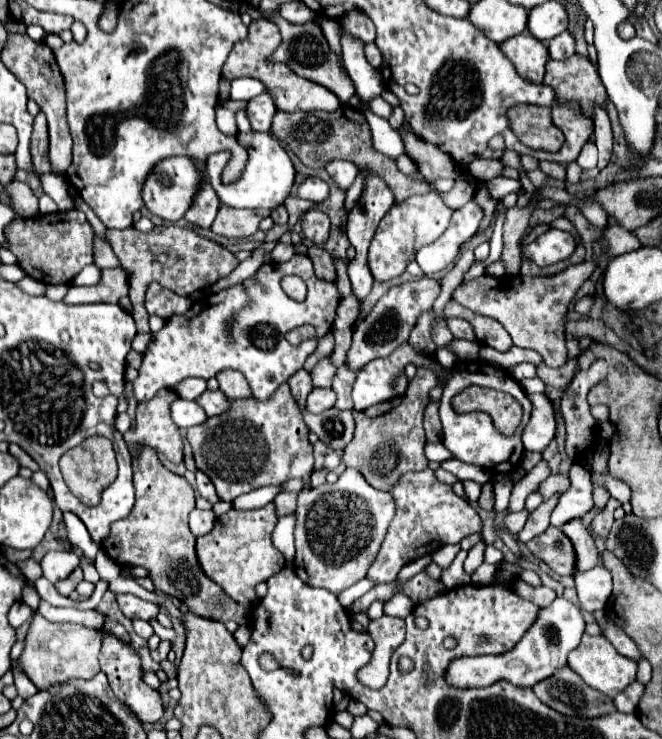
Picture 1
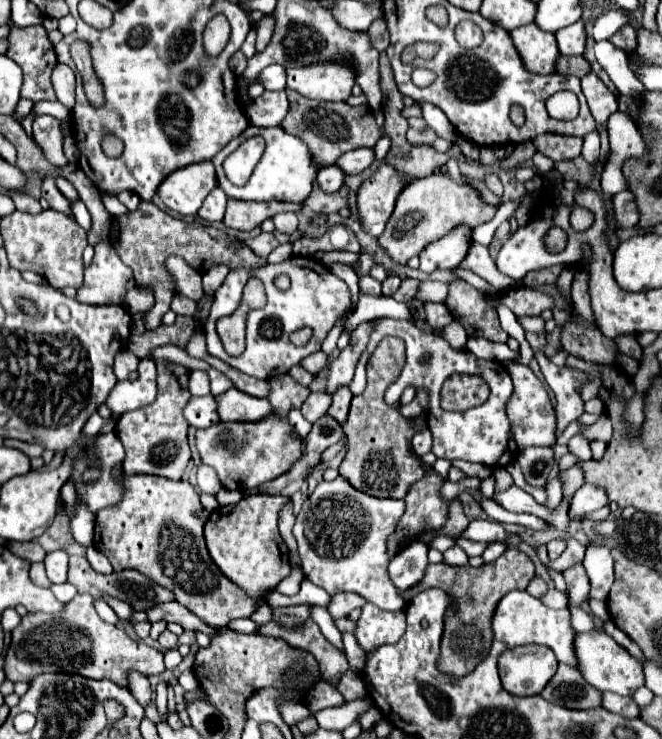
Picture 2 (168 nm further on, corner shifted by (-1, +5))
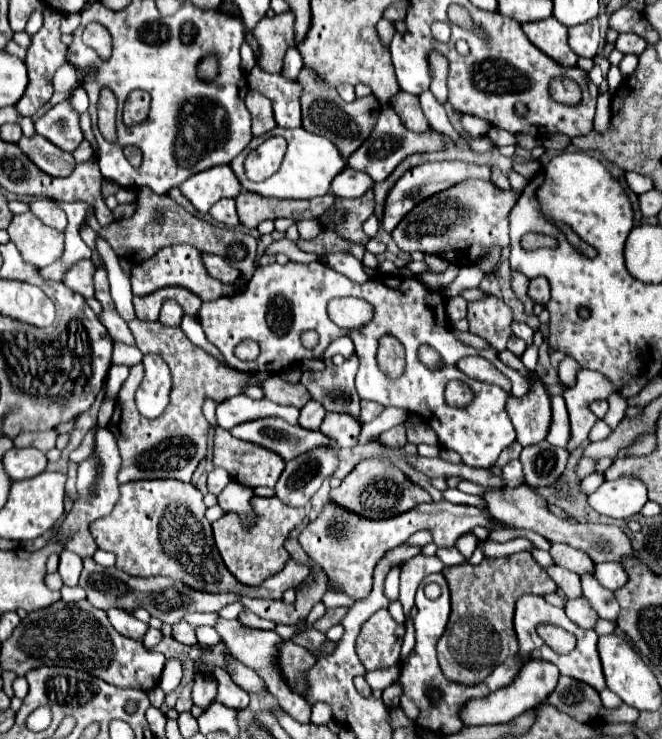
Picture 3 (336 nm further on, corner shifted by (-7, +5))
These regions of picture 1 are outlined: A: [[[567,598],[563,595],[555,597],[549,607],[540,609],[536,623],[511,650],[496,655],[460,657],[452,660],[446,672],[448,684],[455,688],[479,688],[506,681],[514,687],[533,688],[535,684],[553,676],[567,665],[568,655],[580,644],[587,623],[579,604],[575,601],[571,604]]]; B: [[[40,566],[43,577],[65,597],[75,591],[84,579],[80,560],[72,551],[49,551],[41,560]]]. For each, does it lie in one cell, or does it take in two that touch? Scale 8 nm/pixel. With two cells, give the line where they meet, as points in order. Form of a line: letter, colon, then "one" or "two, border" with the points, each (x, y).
A: one
B: two, border (79, 565), (67, 575), (54, 585)

